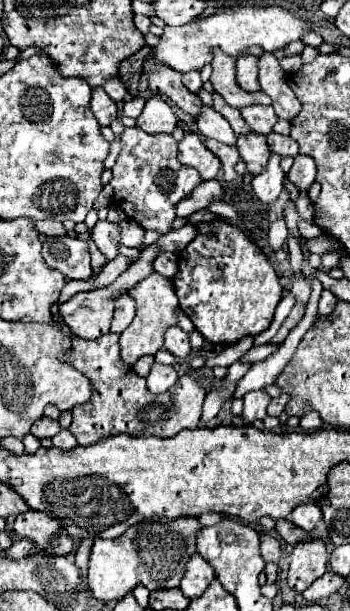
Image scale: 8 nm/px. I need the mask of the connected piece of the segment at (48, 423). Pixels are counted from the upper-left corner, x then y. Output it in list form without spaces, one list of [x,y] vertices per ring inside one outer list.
[[[42,416],[40,420],[36,420],[36,424],[32,424],[32,430],[30,430],[36,438],[52,438],[60,432],[60,424],[48,416]]]

